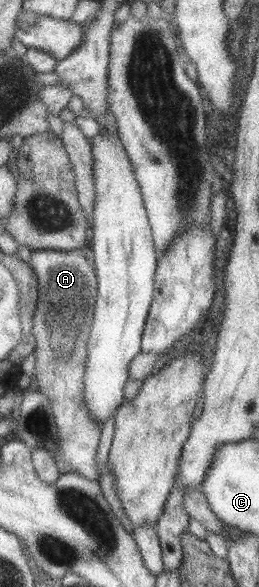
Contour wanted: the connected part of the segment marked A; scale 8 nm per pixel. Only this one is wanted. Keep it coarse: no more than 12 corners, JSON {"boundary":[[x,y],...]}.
{"boundary":[[87,247],[30,254],[35,380],[58,470],[98,479],[83,400],[97,281]]}

